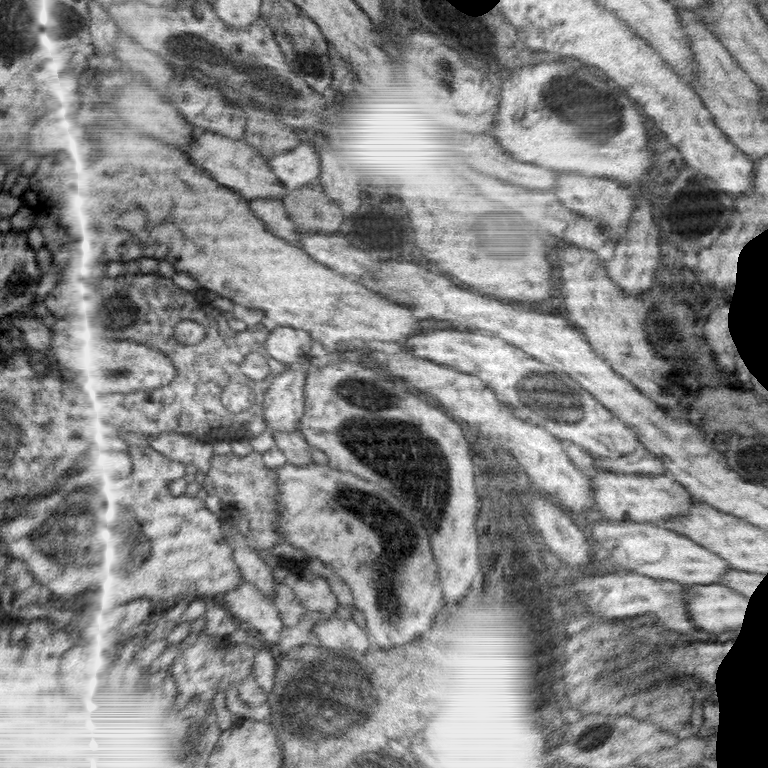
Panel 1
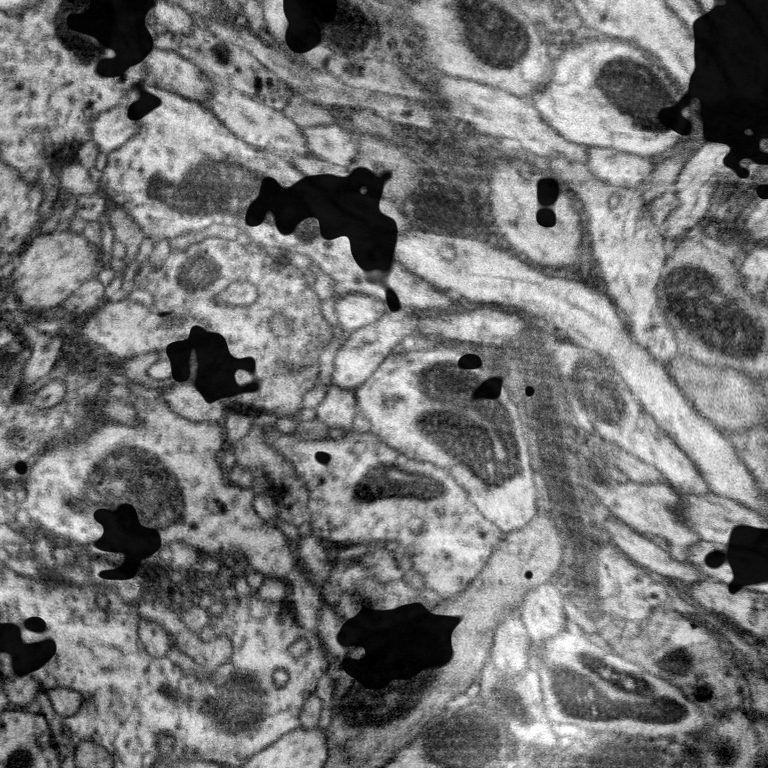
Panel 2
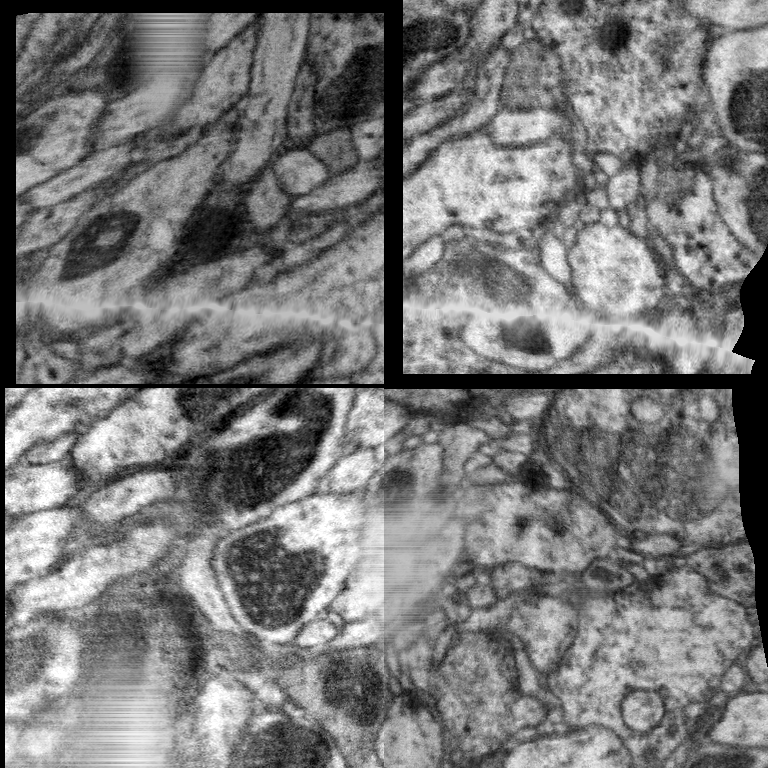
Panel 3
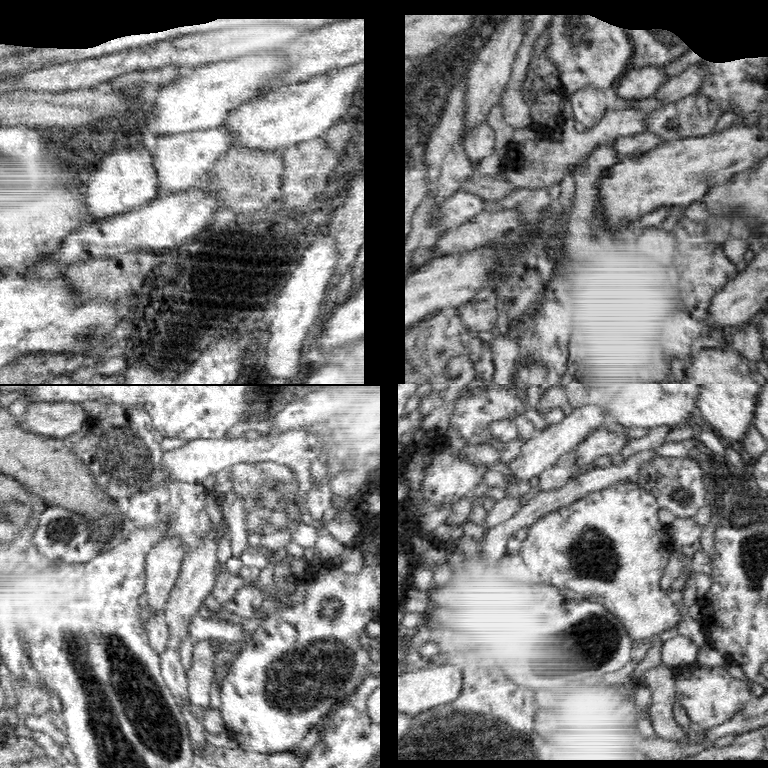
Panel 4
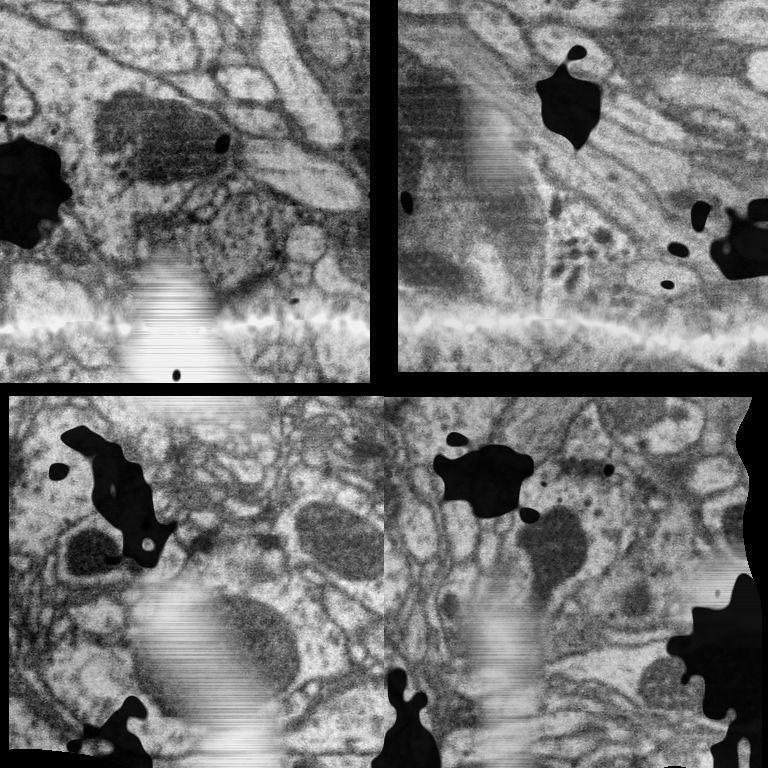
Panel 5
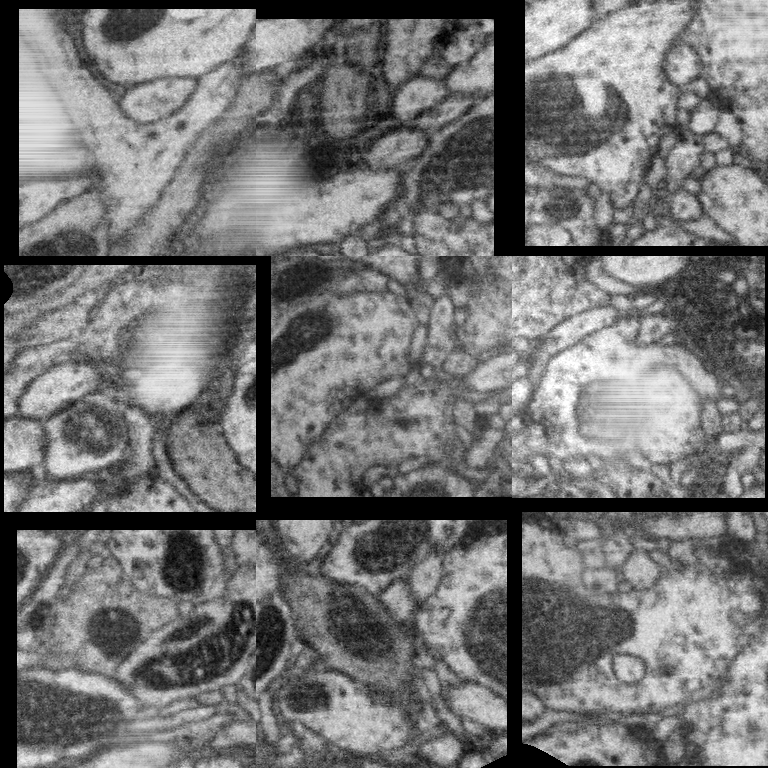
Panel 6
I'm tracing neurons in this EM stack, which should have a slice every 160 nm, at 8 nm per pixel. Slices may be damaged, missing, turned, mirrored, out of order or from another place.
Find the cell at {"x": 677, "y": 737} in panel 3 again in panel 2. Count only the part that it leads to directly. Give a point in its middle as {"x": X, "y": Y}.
{"x": 124, "y": 695}

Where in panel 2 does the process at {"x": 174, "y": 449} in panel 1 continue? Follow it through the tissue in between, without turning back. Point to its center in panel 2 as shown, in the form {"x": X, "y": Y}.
{"x": 185, "y": 400}

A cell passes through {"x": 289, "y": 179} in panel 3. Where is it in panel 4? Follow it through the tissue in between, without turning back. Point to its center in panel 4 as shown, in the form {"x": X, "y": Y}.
{"x": 465, "y": 206}

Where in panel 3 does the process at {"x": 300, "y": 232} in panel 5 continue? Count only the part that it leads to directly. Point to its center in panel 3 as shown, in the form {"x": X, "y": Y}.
{"x": 355, "y": 354}

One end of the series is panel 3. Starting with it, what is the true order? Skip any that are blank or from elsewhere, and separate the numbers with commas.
3, 1, 2, 6, 5, 4

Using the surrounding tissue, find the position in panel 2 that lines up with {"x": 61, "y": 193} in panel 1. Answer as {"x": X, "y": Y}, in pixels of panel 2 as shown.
{"x": 135, "y": 186}

